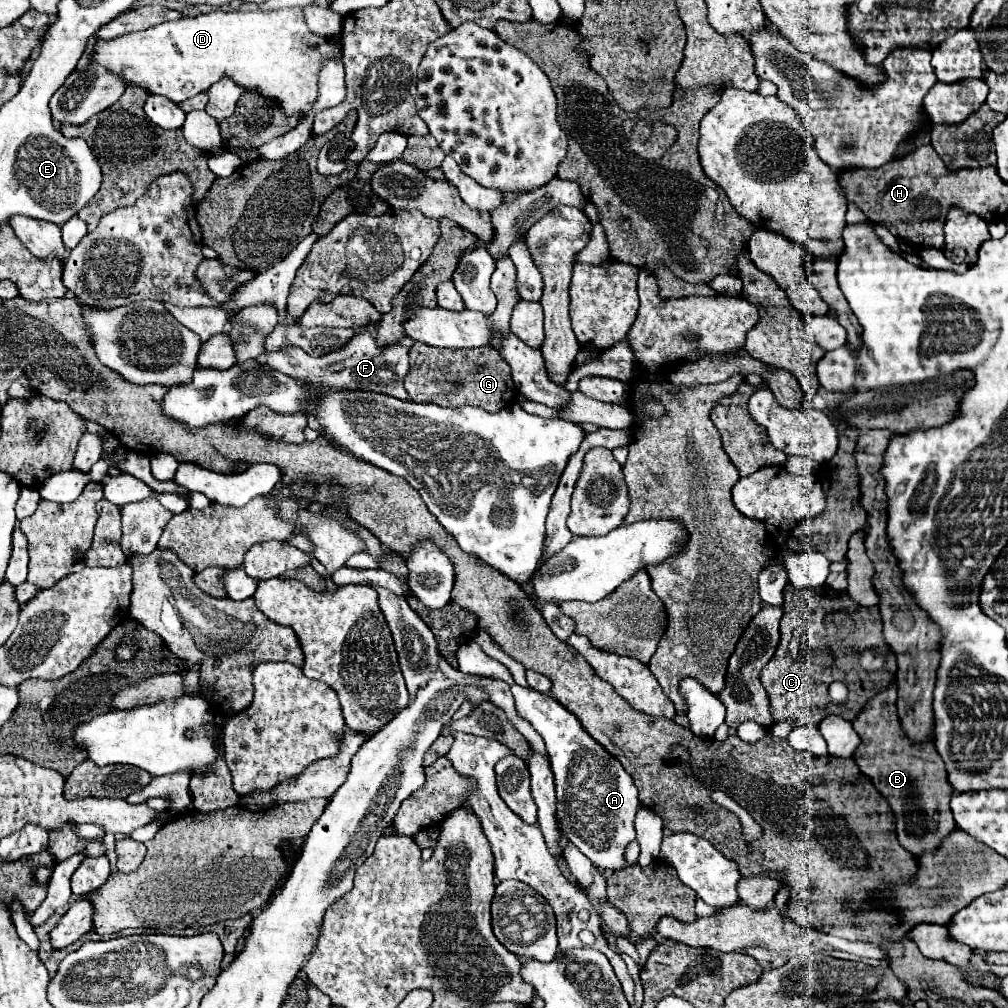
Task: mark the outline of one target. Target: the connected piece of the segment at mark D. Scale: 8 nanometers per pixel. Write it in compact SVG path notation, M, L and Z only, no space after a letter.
M289 7L277 11L211 11L199 17L183 17L177 21L167 21L155 25L147 31L129 33L111 41L95 39L95 53L91 61L97 61L111 69L113 73L123 73L125 81L131 85L139 85L149 93L169 97L175 103L181 103L189 97L195 97L207 91L221 77L229 77L237 85L243 85L245 91L261 93L263 97L281 103L285 117L299 115L307 117L317 101L317 77L325 59L337 57L341 59L341 47L333 45L333 41L315 35L309 31L303 7Z

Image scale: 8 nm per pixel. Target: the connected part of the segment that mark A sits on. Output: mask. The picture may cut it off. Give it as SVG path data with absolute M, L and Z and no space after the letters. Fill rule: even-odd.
M511 685L519 717L529 721L543 737L557 789L557 817L563 835L589 857L595 869L621 871L625 867L625 847L635 839L633 819L639 809L637 787L617 759L611 759L601 745L589 737L581 721L559 701L533 689Z

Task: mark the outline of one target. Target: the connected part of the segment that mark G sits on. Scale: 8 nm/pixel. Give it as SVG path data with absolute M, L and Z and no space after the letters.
M415 343L409 351L413 355L411 359L411 371L405 377L405 389L417 403L435 403L441 407L461 407L461 405L477 405L489 413L497 413L501 409L507 409L509 405L517 403L517 387L511 379L511 369L507 361L501 357L501 353L493 351L491 347L479 349L437 349L429 345Z

